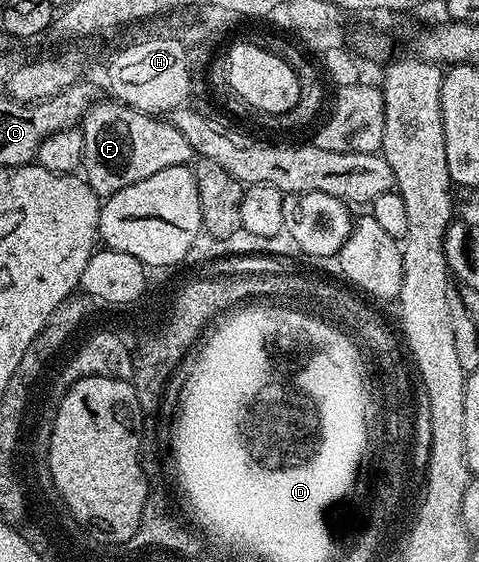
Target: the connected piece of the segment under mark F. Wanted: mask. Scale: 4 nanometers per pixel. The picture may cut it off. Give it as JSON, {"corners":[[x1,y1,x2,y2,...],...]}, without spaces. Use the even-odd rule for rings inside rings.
{"corners":[[116,100,108,101,94,101,79,123,83,136,83,177,98,196,108,196,131,184,139,184,139,180,147,180,147,176,155,176,155,172,163,172,163,168,194,161,191,144,183,140,183,132,179,132,172,121,132,110]]}

